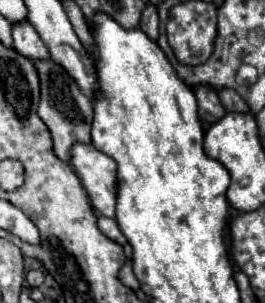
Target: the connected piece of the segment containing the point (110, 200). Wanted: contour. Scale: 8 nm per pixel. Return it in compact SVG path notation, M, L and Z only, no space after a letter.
M93 144L71 146L71 166L77 172L91 206L97 214L115 218L117 200L117 164L111 156L99 152Z

